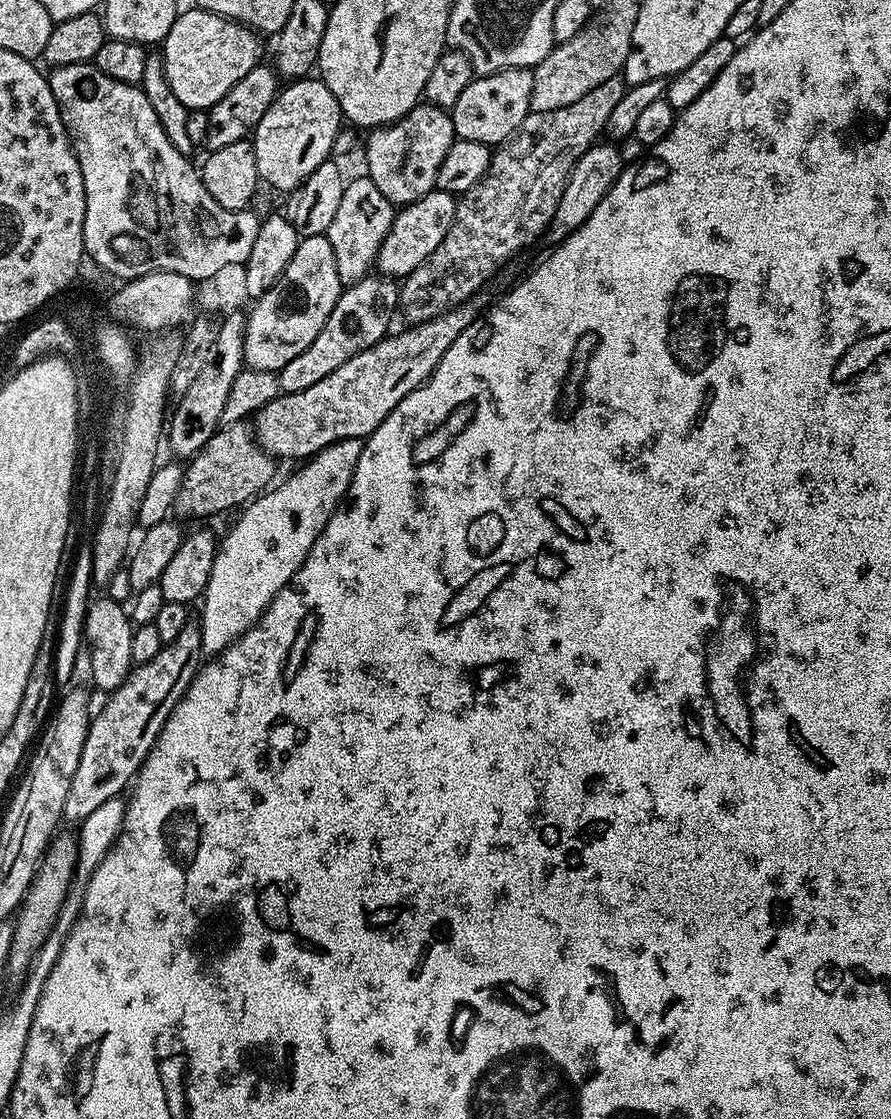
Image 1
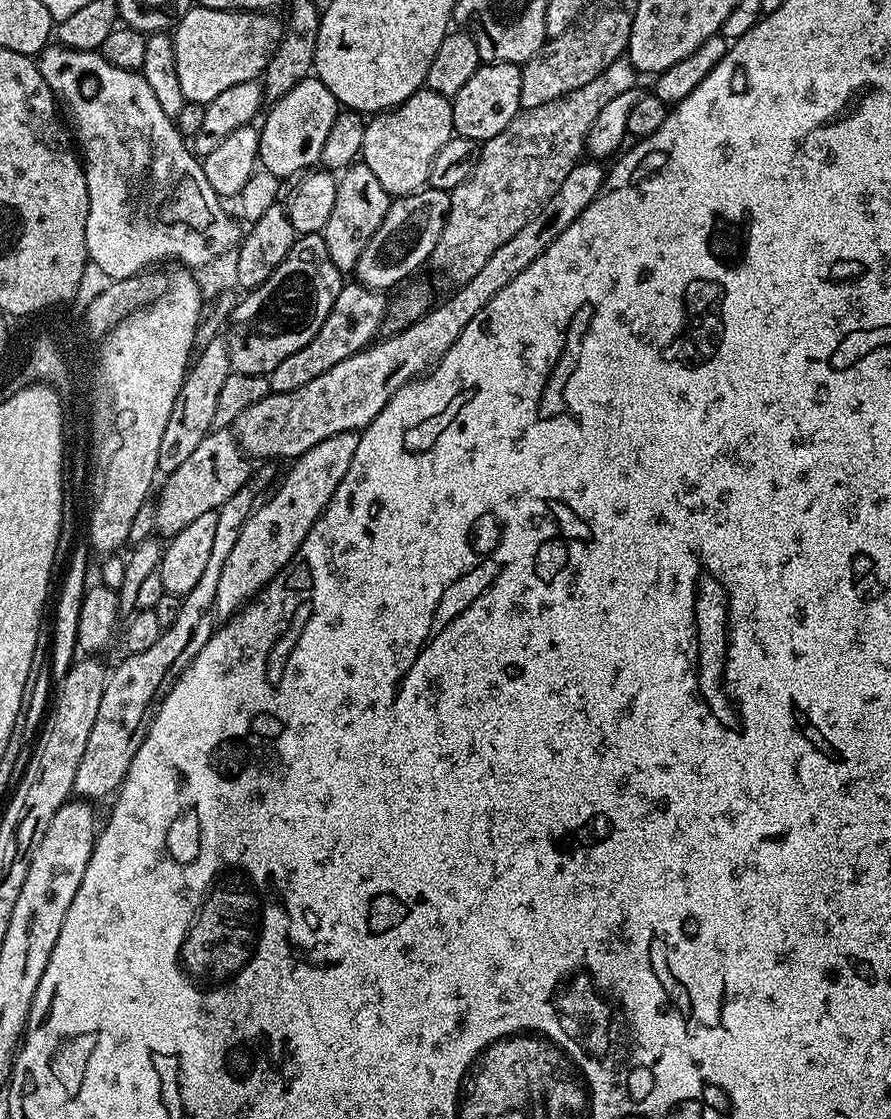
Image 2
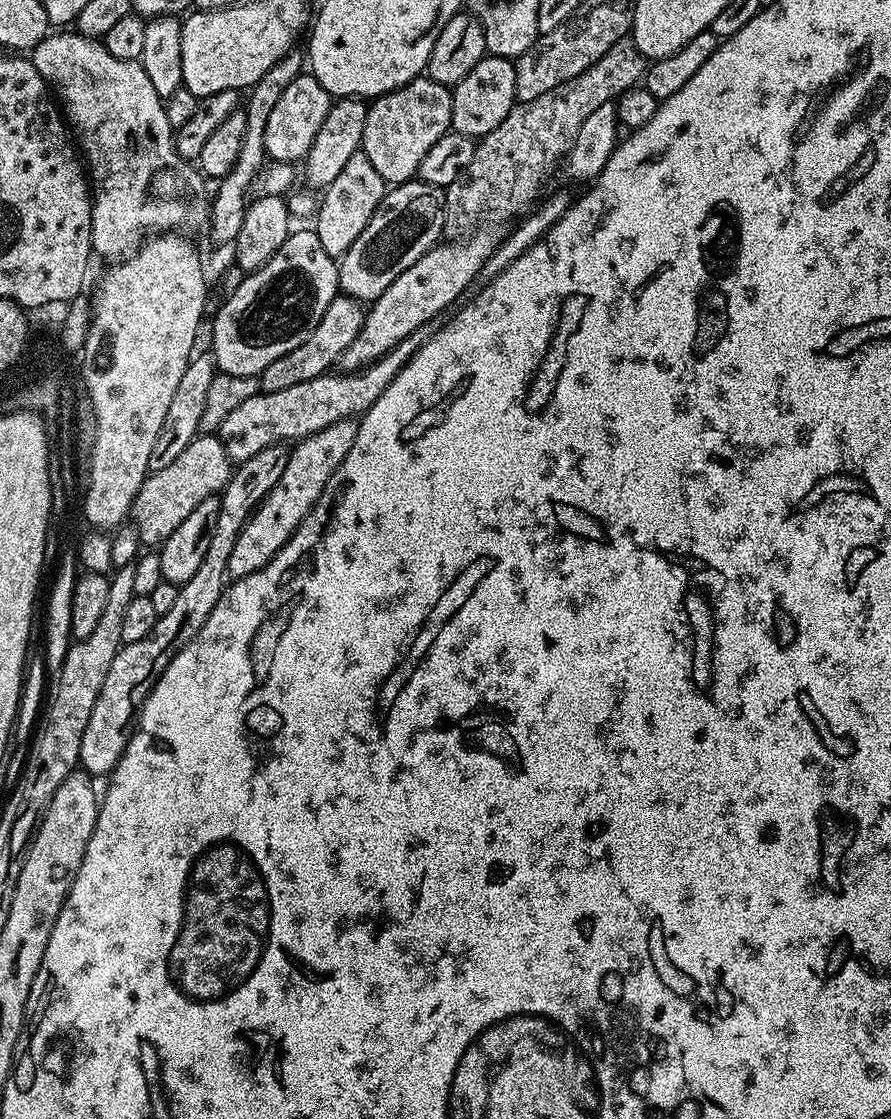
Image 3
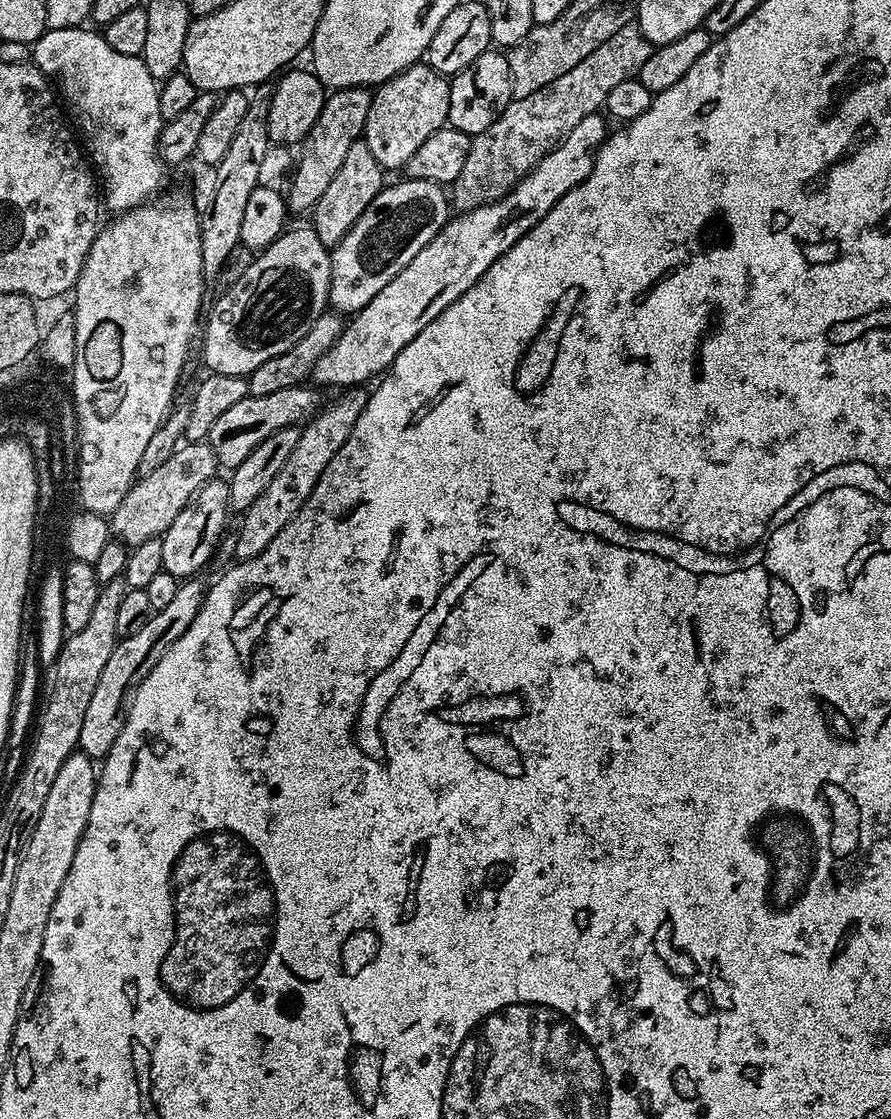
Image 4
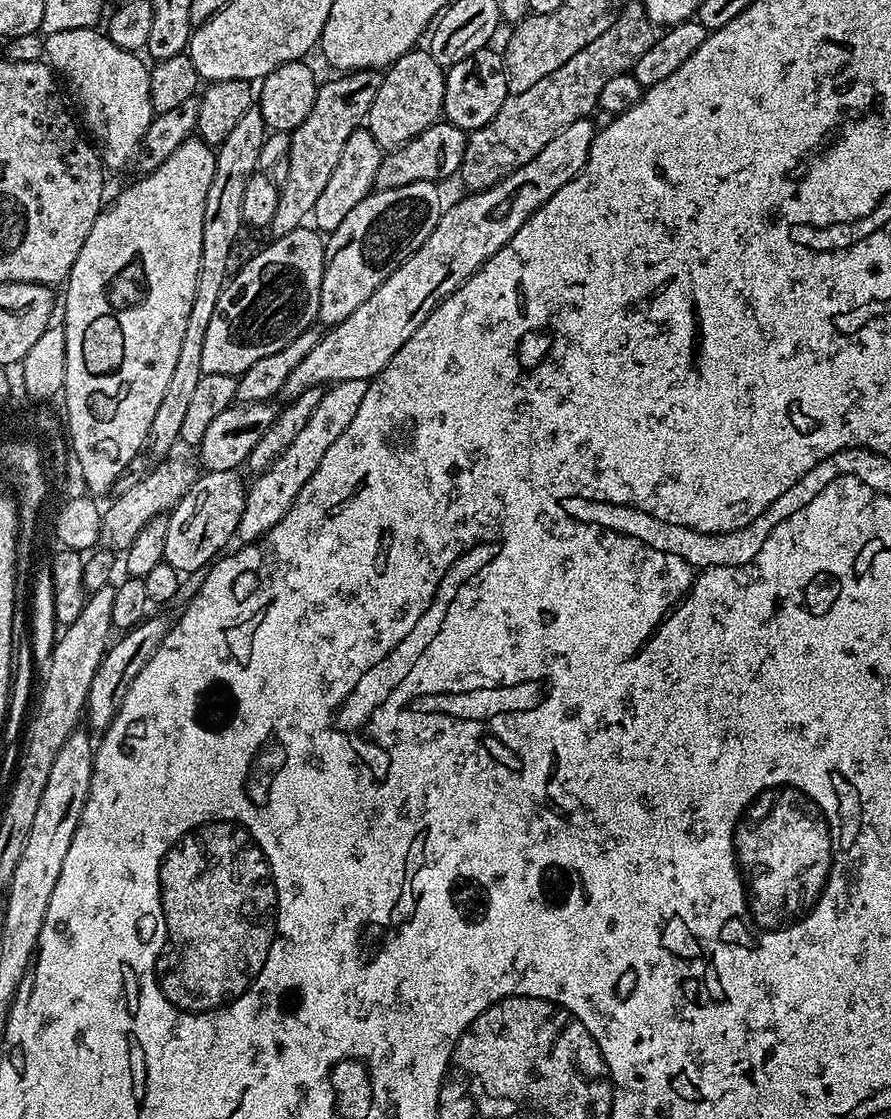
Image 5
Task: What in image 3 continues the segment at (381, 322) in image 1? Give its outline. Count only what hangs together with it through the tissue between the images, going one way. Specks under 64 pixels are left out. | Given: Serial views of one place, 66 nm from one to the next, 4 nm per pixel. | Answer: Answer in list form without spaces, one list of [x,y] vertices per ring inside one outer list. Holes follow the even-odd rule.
[[[338,294],[326,306],[326,314],[322,314],[322,322],[314,326],[310,338],[302,342],[302,346],[294,346],[290,354],[282,354],[282,358],[274,358],[266,370],[260,372],[261,392],[273,392],[274,390],[287,390],[289,386],[298,386],[298,382],[310,382],[310,378],[318,378],[329,371],[331,364],[339,361],[340,355],[358,338],[358,330],[362,330],[366,308],[359,300],[352,296]]]

